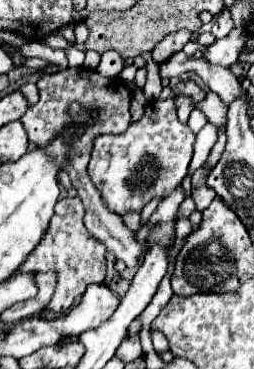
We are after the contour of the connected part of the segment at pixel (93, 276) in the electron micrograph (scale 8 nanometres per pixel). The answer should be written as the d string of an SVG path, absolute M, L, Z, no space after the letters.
M64 198L58 200L54 216L50 220L48 232L42 236L40 244L28 254L28 258L20 264L18 272L56 272L58 282L48 312L64 314L76 298L80 298L90 284L102 284L106 276L106 246L102 246L84 226L84 206L80 198Z

